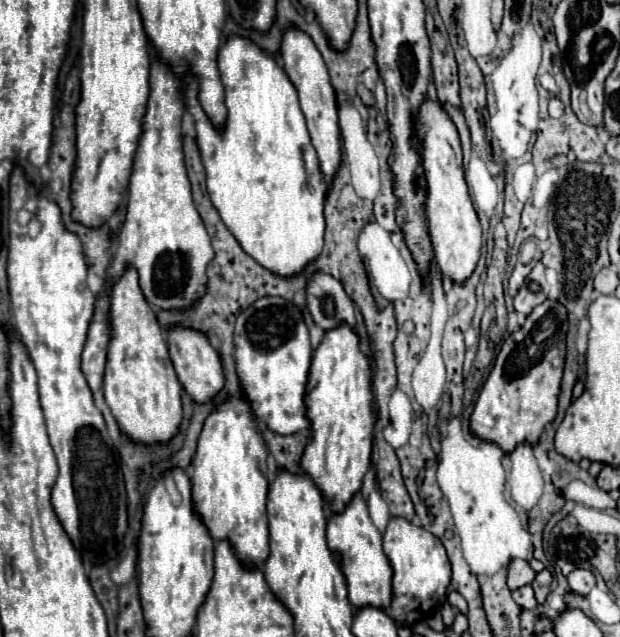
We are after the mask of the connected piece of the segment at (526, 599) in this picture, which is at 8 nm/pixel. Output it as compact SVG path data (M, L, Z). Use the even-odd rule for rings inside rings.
M525 585L525 587L519 587L513 591L513 599L517 605L521 605L523 609L535 609L537 607L537 601L533 597L533 589L531 585Z

